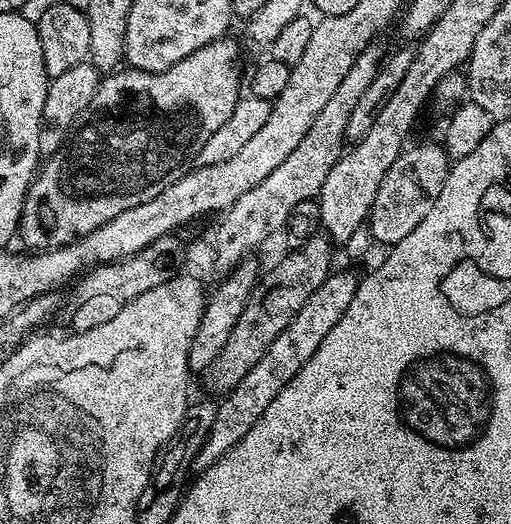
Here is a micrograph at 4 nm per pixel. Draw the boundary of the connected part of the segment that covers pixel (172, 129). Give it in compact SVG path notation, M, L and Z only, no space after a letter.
M231 39L214 40L209 46L201 46L201 50L164 72L142 72L127 66L100 79L93 102L79 115L66 142L46 157L31 181L17 233L27 247L24 249L46 250L72 244L97 230L97 226L105 226L117 214L125 214L129 206L141 206L141 202L157 198L161 190L186 174L196 163L201 146L233 114L235 103L241 99L239 68L235 65L239 44Z

